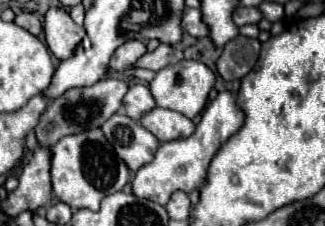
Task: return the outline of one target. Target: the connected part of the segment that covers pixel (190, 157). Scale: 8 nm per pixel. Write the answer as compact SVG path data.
M229 90L219 92L217 98L207 104L207 108L205 108L205 112L201 116L201 122L197 124L193 136L163 142L159 146L153 162L145 164L143 168L139 168L135 172L135 178L131 182L133 184L133 194L137 198L147 198L147 200L153 200L153 202L165 206L173 192L183 190L183 192L189 194L191 190L201 188L203 182L205 182L211 158L243 126L243 122L245 122L245 114L237 106L235 94L229 92Z

